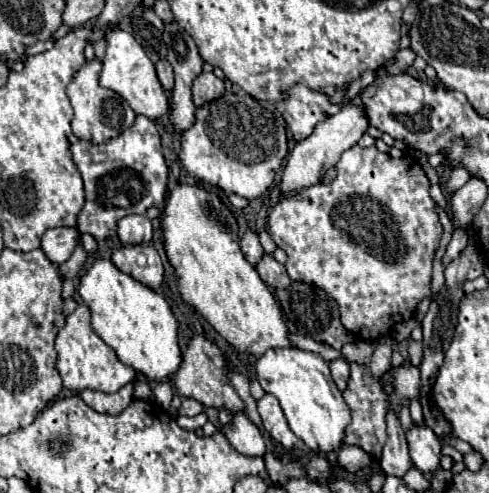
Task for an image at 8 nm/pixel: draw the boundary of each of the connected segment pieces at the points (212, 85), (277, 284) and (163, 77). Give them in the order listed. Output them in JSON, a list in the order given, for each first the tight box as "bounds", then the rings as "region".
[{"bounds":[192,73,224,105],"region":[[[200,73],[192,83],[192,101],[194,105],[204,105],[212,99],[218,99],[224,93],[224,81],[214,73]]]},{"bounds":[256,253,290,289],"region":[[[264,253],[264,255],[260,257],[260,261],[256,263],[256,271],[258,271],[260,279],[264,279],[264,283],[268,283],[268,285],[274,287],[274,289],[288,287],[288,283],[290,283],[290,277],[288,277],[284,265],[278,263],[278,261],[274,259],[274,255]]]},{"bounds":[156,59,174,91],"region":[[[160,59],[160,61],[156,63],[156,71],[158,71],[158,79],[160,79],[162,87],[164,87],[166,91],[172,91],[172,87],[174,87],[174,73],[172,73],[170,63],[168,63],[166,59]]]}]

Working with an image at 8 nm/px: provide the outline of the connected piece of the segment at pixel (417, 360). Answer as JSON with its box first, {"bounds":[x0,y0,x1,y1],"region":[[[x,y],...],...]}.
{"bounds":[408,339,422,367],"region":[[[410,339],[410,341],[408,341],[408,355],[410,355],[412,365],[414,365],[414,367],[420,367],[420,365],[422,365],[422,341]]]}

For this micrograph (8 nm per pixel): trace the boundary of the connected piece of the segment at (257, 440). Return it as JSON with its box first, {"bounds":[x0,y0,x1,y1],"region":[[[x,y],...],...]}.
{"bounds":[224,415,266,457],"region":[[[234,415],[232,423],[224,427],[224,435],[232,443],[232,447],[248,457],[264,457],[266,443],[260,435],[258,427],[246,415]]]}

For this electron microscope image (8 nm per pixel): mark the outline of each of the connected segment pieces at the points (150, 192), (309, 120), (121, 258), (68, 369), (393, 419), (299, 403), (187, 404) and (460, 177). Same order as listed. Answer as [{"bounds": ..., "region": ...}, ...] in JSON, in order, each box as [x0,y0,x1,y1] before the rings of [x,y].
[{"bounds":[70,115,168,239],"region":[[[138,115],[132,127],[98,145],[78,139],[70,145],[70,155],[84,179],[86,191],[86,205],[82,207],[76,225],[80,233],[106,239],[116,233],[116,223],[122,217],[130,213],[144,215],[150,207],[164,207],[168,193],[168,167],[162,155],[160,133],[152,119]]]},{"bounds":[276,85,342,141],"region":[[[296,85],[288,91],[284,101],[276,103],[276,107],[286,119],[294,141],[302,141],[312,133],[316,123],[334,115],[342,105],[332,105],[324,93]]]},{"bounds":[112,245,164,289],"region":[[[150,245],[122,247],[112,253],[112,263],[132,279],[144,283],[150,289],[158,289],[164,277],[164,267],[158,251]]]},{"bounds":[56,303,136,393],"region":[[[80,303],[72,315],[68,315],[66,325],[60,329],[56,337],[56,351],[58,351],[58,371],[64,381],[64,387],[70,391],[82,391],[82,389],[94,389],[102,393],[116,393],[124,385],[128,385],[136,371],[124,363],[118,361],[114,349],[110,349],[92,329],[90,325],[90,309]]]},{"bounds":[378,409,412,477],"region":[[[388,409],[388,413],[386,413],[388,439],[386,439],[386,445],[384,445],[384,451],[382,451],[382,457],[378,463],[386,475],[402,477],[412,467],[412,461],[408,455],[406,439],[404,439],[404,429],[402,429],[396,413],[398,413],[396,409]]]},{"bounds":[256,347,350,453],"region":[[[298,347],[268,349],[258,359],[256,373],[262,389],[280,401],[292,433],[302,439],[310,451],[330,453],[342,445],[344,431],[350,423],[350,411],[342,399],[342,393],[332,381],[328,363],[322,357]]]},{"bounds":[178,397,204,417],"region":[[[188,397],[182,399],[182,407],[178,409],[178,413],[180,413],[180,415],[186,415],[186,417],[194,417],[194,415],[198,415],[198,413],[202,413],[202,411],[204,411],[202,403],[196,401],[196,399],[188,399]]]},{"bounds":[444,169,470,197],"region":[[[460,169],[452,171],[452,173],[450,173],[450,177],[448,177],[448,181],[446,181],[446,187],[444,187],[446,197],[450,197],[450,195],[454,195],[458,189],[462,189],[462,187],[466,185],[466,181],[468,181],[468,179],[470,179],[468,171],[460,171]]]}]

